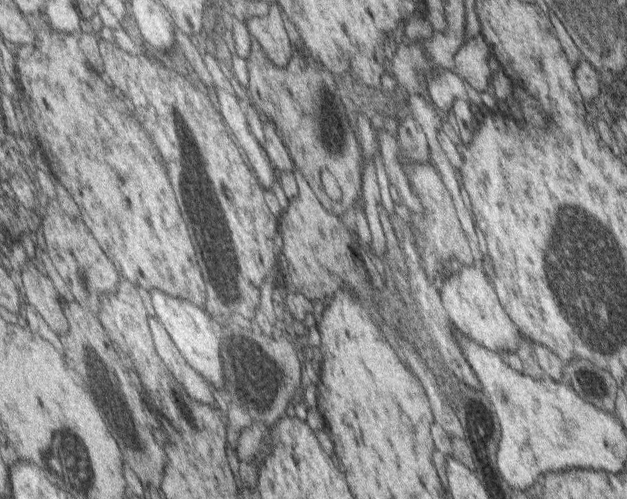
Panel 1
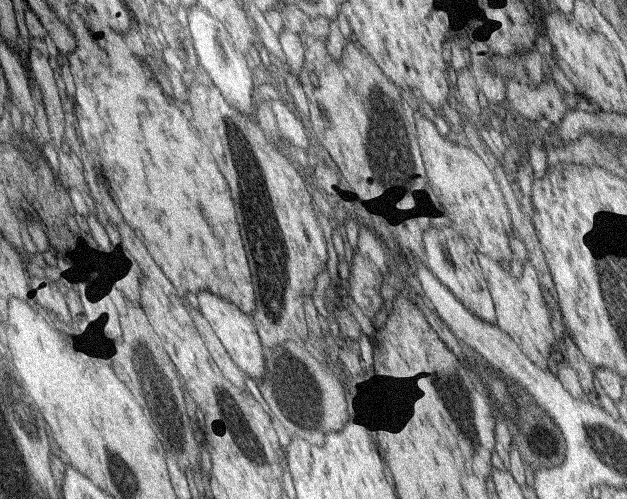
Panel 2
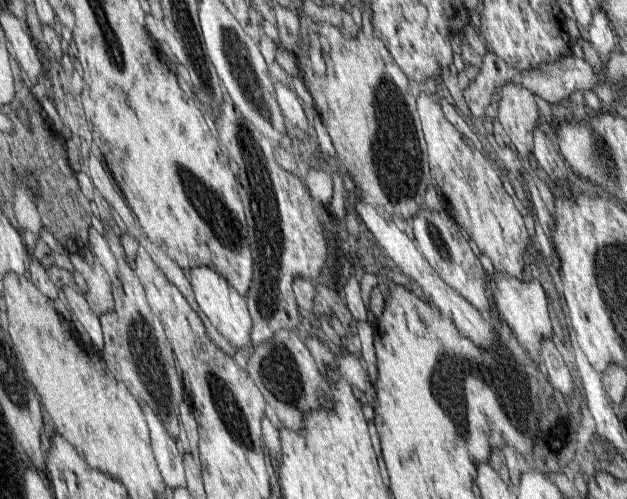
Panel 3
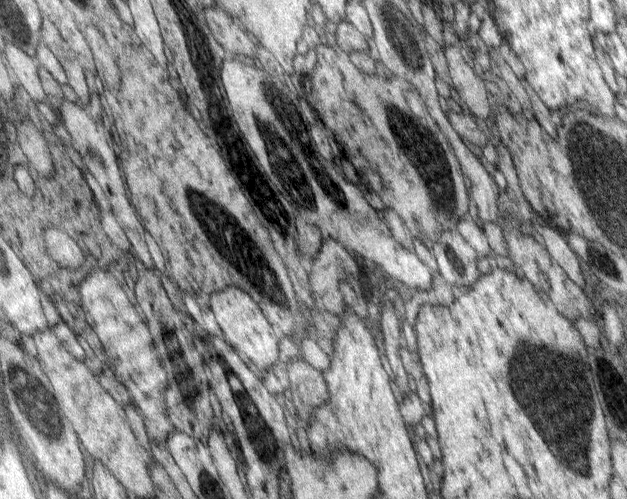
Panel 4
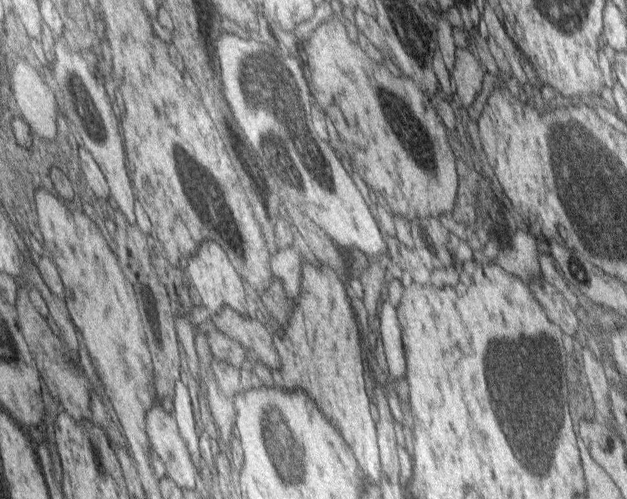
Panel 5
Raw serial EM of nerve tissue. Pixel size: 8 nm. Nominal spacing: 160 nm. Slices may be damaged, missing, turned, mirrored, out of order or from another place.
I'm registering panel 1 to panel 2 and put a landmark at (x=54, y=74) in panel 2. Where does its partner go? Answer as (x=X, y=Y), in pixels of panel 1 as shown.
(x=6, y=69)

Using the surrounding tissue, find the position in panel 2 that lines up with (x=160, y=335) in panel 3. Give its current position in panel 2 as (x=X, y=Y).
(x=173, y=358)

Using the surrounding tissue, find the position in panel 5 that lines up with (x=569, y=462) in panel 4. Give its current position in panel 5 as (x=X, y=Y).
(x=520, y=453)

